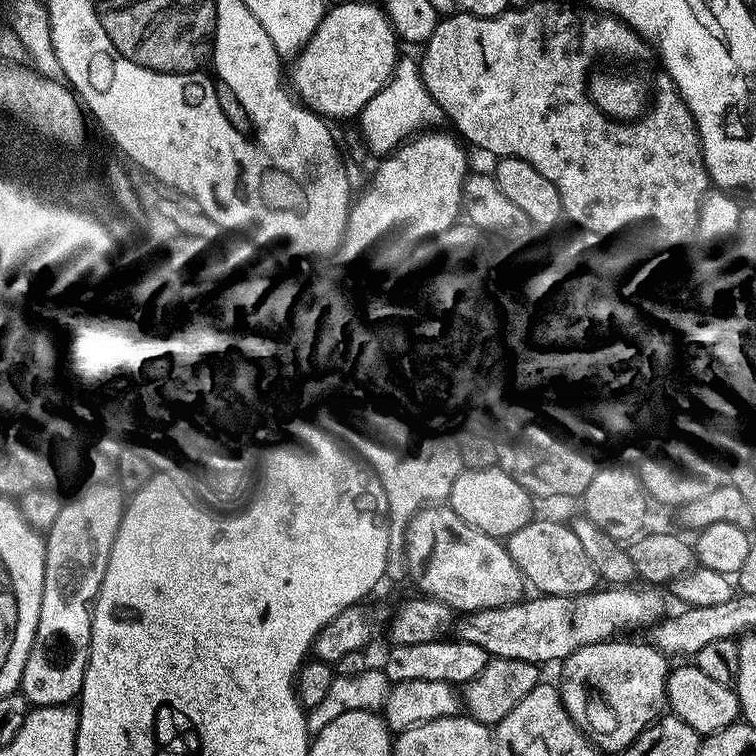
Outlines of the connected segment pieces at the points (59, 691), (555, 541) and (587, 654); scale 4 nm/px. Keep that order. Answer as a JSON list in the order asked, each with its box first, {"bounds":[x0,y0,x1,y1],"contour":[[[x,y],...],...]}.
[{"bounds":[19,482,126,705],"contour":[[[88,482],[72,501],[61,503],[58,519],[46,534],[46,570],[38,630],[19,691],[29,705],[71,705],[80,695],[92,641],[92,609],[108,569],[110,550],[124,517],[126,496],[115,483]]]},{"bounds":[506,518,598,596],"contour":[[[533,518],[522,530],[514,530],[514,534],[506,537],[506,547],[510,558],[514,558],[514,566],[524,575],[529,585],[536,587],[537,593],[545,596],[581,596],[587,592],[597,591],[598,577],[587,562],[585,551],[578,540],[578,534],[572,526],[559,524],[556,520],[540,520]]]},{"bounds":[558,638,670,753],"contour":[[[628,638],[604,640],[570,654],[561,668],[558,687],[562,702],[573,722],[601,753],[623,753],[665,711],[670,660],[651,643],[631,644]]]}]

